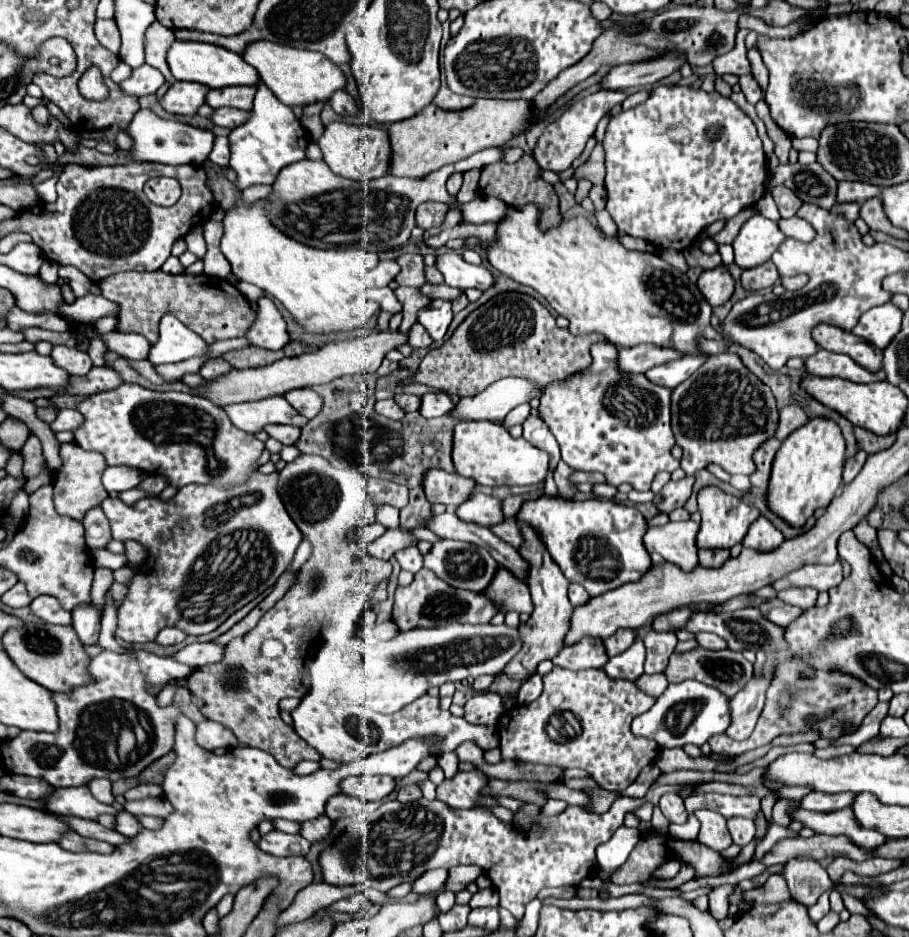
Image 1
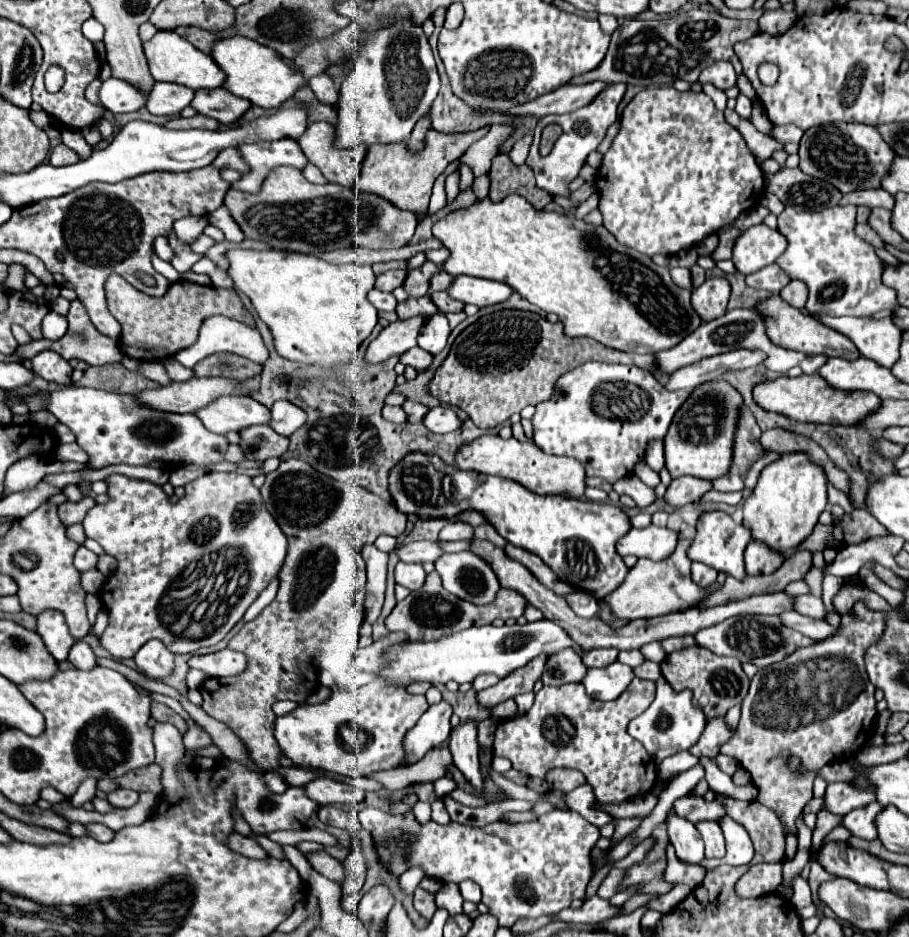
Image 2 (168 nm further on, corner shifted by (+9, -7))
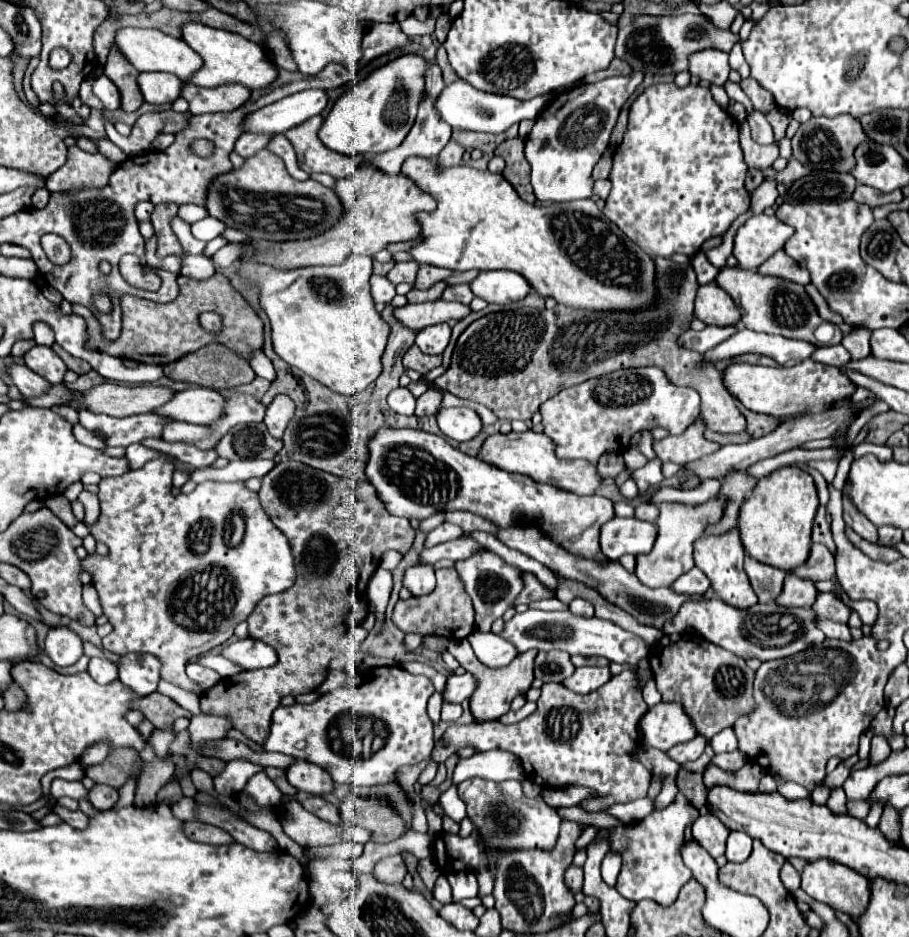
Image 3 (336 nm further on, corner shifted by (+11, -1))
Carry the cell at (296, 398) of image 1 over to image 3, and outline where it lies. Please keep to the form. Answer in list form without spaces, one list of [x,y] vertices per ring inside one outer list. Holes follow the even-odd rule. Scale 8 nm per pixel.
[[[276,395],[272,403],[266,407],[266,417],[264,423],[272,437],[282,437],[286,425],[294,417],[294,401],[288,395]]]

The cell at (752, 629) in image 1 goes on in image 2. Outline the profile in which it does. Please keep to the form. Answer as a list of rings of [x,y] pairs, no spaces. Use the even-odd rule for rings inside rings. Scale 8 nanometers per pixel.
[[[740,615],[726,619],[708,629],[700,629],[700,633],[696,633],[696,641],[716,655],[738,657],[742,663],[750,661],[758,667],[768,667],[772,663],[778,663],[790,653],[794,653],[798,647],[808,647],[814,643],[814,639],[804,637],[802,633],[788,629],[786,625],[780,625],[780,617],[768,617],[768,615],[752,615],[752,617]]]

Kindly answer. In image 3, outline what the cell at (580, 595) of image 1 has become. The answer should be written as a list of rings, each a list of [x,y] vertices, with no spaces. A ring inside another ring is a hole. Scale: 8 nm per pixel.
[[[574,599],[570,603],[570,611],[576,613],[576,615],[582,615],[582,617],[592,617],[594,615],[594,607],[590,601],[586,599]]]

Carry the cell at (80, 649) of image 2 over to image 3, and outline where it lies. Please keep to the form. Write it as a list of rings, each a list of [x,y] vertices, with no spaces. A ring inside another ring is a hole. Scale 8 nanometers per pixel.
[[[92,657],[88,663],[88,673],[92,679],[96,679],[98,683],[110,683],[118,677],[118,667],[114,663],[110,663],[108,659],[96,659]]]

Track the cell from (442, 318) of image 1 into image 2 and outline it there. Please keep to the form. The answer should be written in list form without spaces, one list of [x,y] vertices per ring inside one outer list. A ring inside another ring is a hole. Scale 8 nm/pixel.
[[[436,313],[426,321],[418,337],[418,347],[422,347],[424,351],[430,351],[432,355],[438,355],[446,347],[448,335],[450,335],[450,325],[446,317],[442,313]]]

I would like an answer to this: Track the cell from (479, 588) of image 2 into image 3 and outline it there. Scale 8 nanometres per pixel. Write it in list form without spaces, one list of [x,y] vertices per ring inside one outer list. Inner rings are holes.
[[[478,551],[478,553],[470,555],[468,559],[456,561],[454,569],[458,571],[458,577],[464,585],[464,591],[470,595],[470,599],[474,603],[478,631],[488,633],[492,621],[502,617],[502,613],[512,607],[514,599],[522,591],[522,579],[520,579],[522,573],[518,569],[506,565],[502,559],[498,559],[498,555],[494,555],[490,551]]]

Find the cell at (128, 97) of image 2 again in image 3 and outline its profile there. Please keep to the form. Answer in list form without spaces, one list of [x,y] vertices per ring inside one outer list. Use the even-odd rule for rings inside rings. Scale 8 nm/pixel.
[[[100,75],[96,81],[94,81],[94,95],[102,101],[104,109],[118,109],[120,107],[120,99],[118,99],[118,91],[114,87],[114,83],[110,83],[110,79],[106,75]]]

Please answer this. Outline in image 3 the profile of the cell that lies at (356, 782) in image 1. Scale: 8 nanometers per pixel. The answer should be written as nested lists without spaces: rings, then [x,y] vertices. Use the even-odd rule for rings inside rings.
[[[300,761],[294,763],[292,767],[286,769],[288,781],[298,789],[304,791],[308,795],[328,795],[334,791],[334,781],[328,775],[328,771],[324,771],[318,765]]]

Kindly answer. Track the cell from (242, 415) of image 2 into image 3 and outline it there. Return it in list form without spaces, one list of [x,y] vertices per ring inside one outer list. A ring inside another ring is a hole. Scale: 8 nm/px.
[[[184,389],[166,403],[166,407],[160,407],[156,413],[160,415],[174,415],[178,421],[196,423],[196,425],[212,425],[218,421],[226,405],[226,399],[214,391],[214,389]]]

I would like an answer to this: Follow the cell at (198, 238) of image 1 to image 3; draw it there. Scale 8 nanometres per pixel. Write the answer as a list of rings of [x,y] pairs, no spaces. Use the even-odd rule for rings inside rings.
[[[182,205],[178,209],[178,217],[192,225],[192,223],[208,217],[208,211],[206,211],[206,207],[200,207],[200,205]]]

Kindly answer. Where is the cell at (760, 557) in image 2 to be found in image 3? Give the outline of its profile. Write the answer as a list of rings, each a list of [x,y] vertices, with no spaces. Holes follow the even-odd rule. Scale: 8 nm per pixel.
[[[750,555],[744,559],[746,575],[750,577],[752,589],[758,595],[760,603],[772,601],[782,591],[782,581],[786,577],[786,571],[778,571],[778,567],[768,567],[766,563],[758,563]]]

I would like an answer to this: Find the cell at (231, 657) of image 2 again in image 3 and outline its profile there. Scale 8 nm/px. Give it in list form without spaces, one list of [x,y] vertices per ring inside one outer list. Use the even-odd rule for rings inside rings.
[[[238,639],[230,645],[226,645],[220,651],[222,657],[226,657],[228,661],[240,665],[242,669],[260,669],[260,667],[270,667],[278,661],[276,651],[256,639]]]

